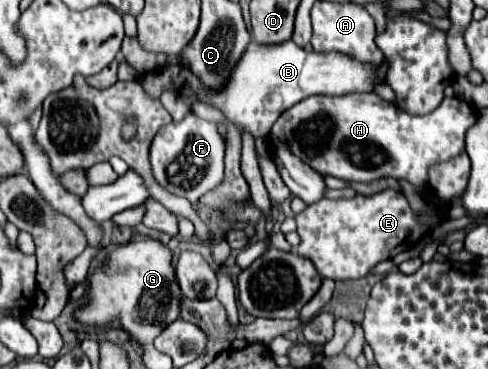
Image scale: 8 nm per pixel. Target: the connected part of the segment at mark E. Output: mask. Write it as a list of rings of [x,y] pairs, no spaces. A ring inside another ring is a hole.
[[[392,189],[374,197],[356,195],[354,199],[318,201],[298,213],[296,223],[302,239],[296,251],[312,259],[318,273],[332,281],[360,279],[376,263],[392,259],[404,249],[412,249],[426,235],[426,227],[418,225],[406,197]]]

